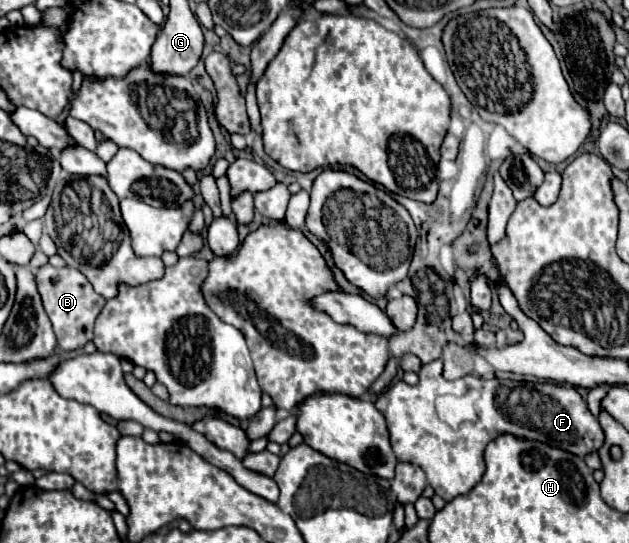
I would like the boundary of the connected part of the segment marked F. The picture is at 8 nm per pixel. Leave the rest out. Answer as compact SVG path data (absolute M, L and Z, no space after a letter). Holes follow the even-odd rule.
M441 358L425 364L421 368L419 384L409 386L405 382L397 382L389 386L383 394L379 394L375 408L385 416L397 460L419 466L427 474L427 482L433 486L435 494L445 502L451 502L453 498L475 488L485 474L485 446L501 434L551 444L581 458L597 452L605 442L599 420L589 412L585 398L581 398L573 386L559 386L551 382L515 382L501 378L483 380L473 376L447 382L441 372ZM469 390L481 392L477 402L479 418L477 422L463 422L457 430L453 430L449 424L439 420L435 398L441 394L461 396ZM503 410L507 410L507 414Z

